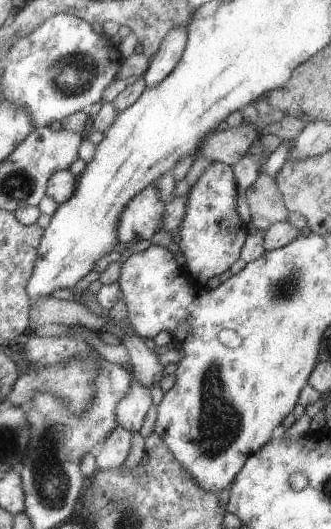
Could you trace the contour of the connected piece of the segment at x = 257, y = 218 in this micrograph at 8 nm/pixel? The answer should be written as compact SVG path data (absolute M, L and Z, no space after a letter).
M261 173L245 192L251 213L250 224L258 230L266 231L275 223L287 219L289 211L285 206L282 192L275 179Z

